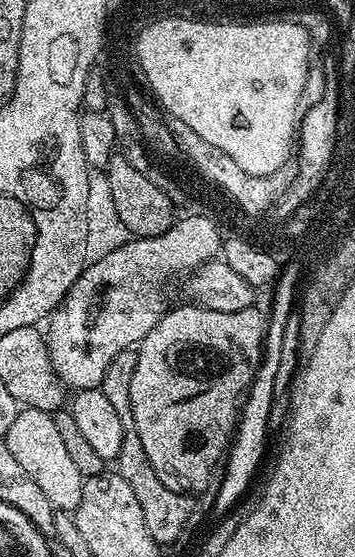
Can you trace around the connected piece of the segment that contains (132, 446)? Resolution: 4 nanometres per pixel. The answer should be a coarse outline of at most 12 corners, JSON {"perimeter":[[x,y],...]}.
{"perimeter":[[136,348],[119,351],[99,387],[123,423],[115,471],[160,541],[189,501],[155,475],[131,415]]}

